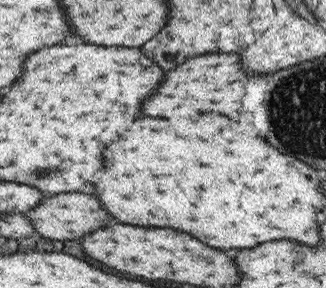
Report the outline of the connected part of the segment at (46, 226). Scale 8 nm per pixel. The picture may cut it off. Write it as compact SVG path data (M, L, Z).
M59 193L59 195L45 195L44 198L33 209L25 212L33 224L34 231L39 237L44 237L46 241L63 241L79 239L83 235L89 235L91 231L105 227L111 223L111 217L107 211L103 211L101 203L87 195L87 193Z

